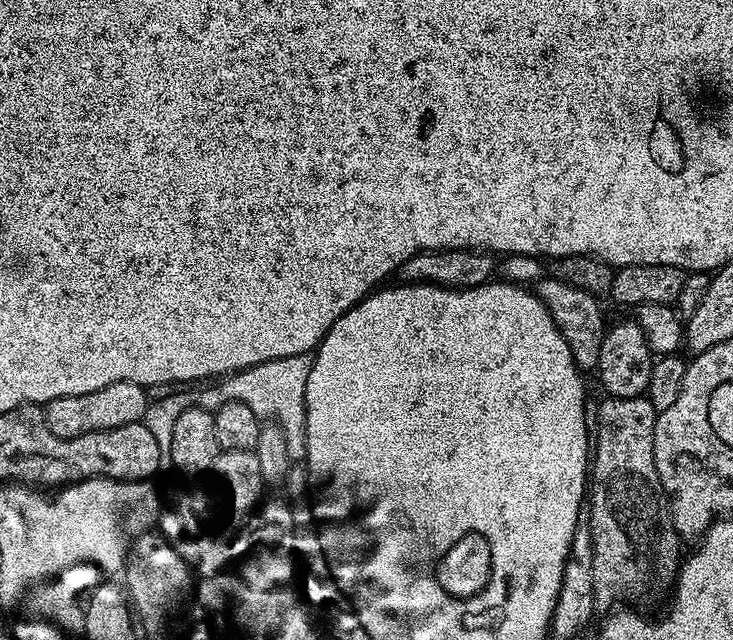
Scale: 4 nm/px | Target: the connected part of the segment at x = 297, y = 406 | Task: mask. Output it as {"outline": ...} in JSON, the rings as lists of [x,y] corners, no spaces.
{"outline":[[[308,354],[267,360],[244,368],[241,372],[231,373],[211,386],[201,387],[204,389],[197,396],[192,392],[176,392],[173,396],[162,397],[161,400],[153,399],[144,420],[150,422],[154,438],[160,441],[161,449],[167,450],[174,422],[178,422],[178,414],[182,414],[182,410],[195,404],[215,410],[231,400],[244,400],[257,416],[279,423],[286,434],[286,454],[289,461],[300,462],[306,454],[306,378],[310,378],[311,365],[312,356]]]}

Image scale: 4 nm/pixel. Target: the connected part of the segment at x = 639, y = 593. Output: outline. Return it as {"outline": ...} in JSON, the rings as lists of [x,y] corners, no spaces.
{"outline":[[[644,396],[634,398],[604,398],[597,410],[594,412],[594,424],[600,429],[594,432],[594,451],[590,456],[590,495],[586,500],[586,519],[592,531],[592,549],[594,550],[594,594],[596,595],[596,606],[600,610],[608,610],[613,607],[615,600],[644,600],[647,596],[656,596],[659,592],[667,593],[673,587],[676,573],[682,563],[682,551],[680,552],[681,537],[678,535],[676,525],[672,522],[672,513],[668,507],[668,501],[664,494],[664,487],[660,484],[658,470],[654,462],[654,426],[657,418],[656,407]]]}

